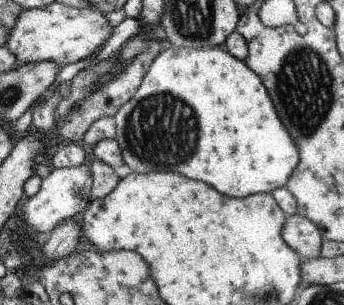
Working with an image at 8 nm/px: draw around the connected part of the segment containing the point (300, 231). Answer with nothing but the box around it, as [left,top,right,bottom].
[283,215,322,260]

